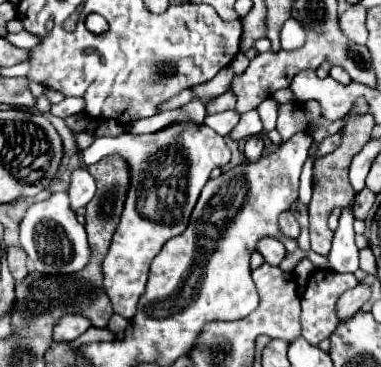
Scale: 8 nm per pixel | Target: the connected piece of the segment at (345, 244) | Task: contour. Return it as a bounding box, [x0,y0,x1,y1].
[329,206,359,272]

